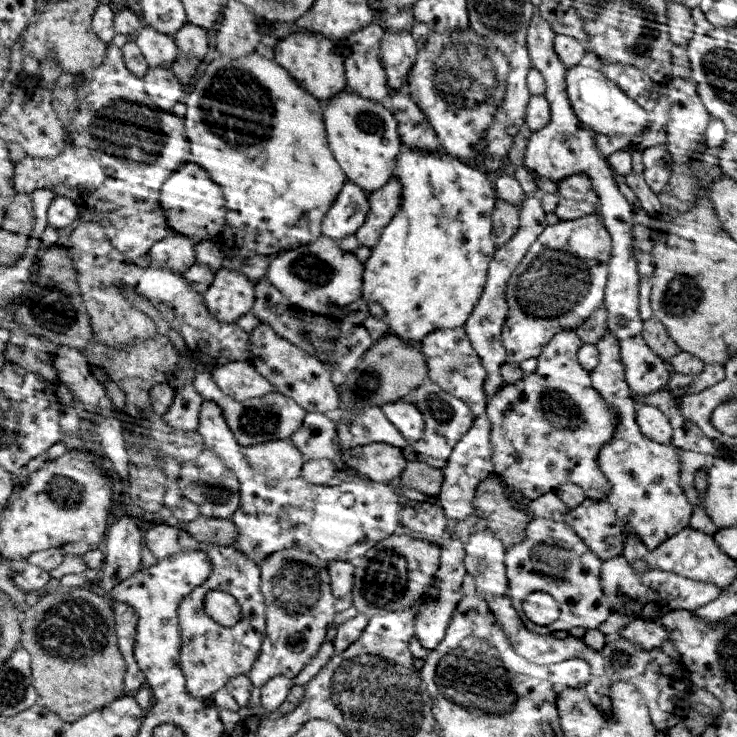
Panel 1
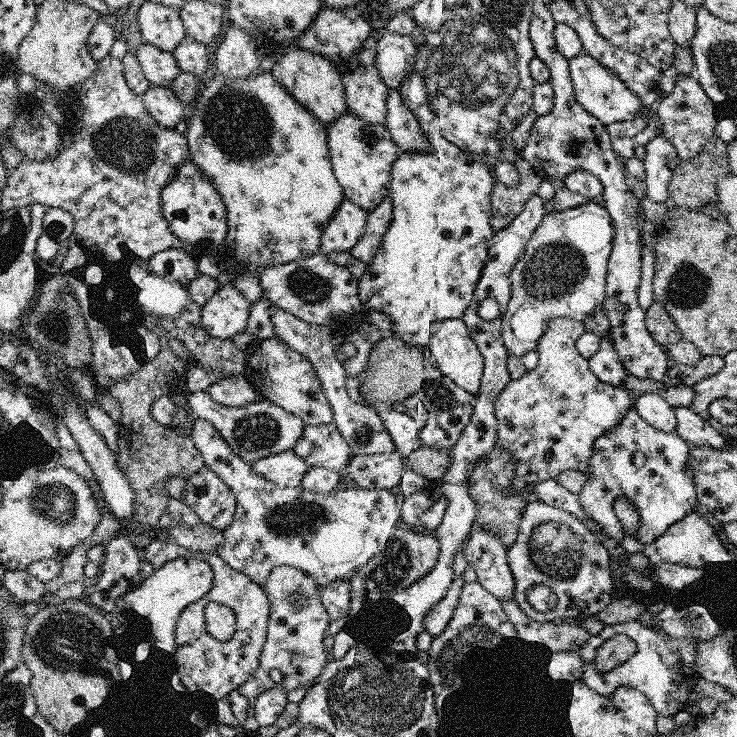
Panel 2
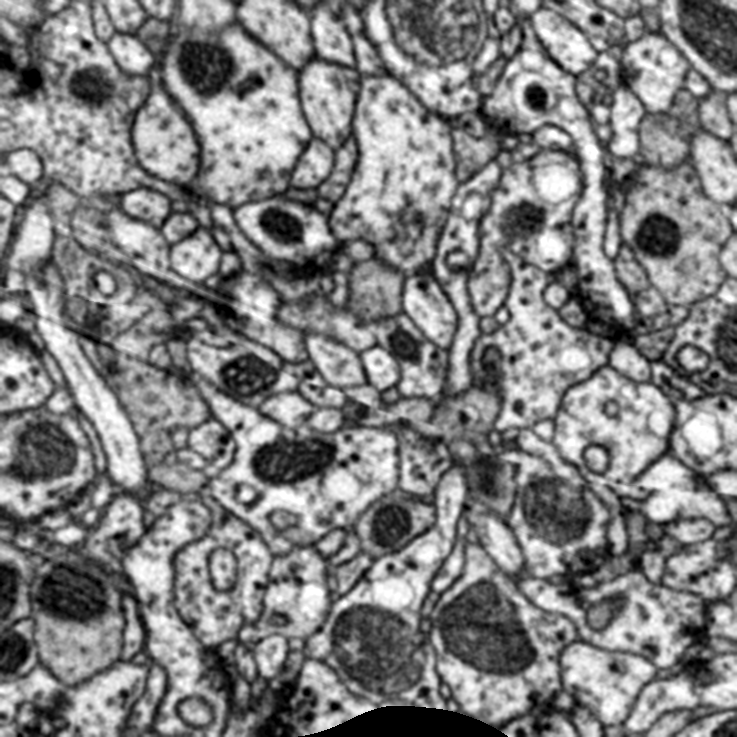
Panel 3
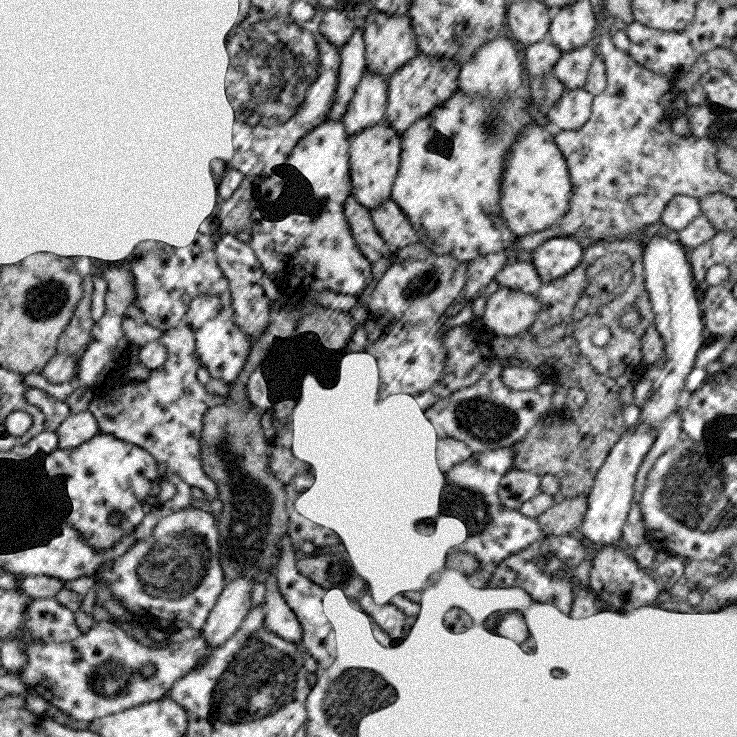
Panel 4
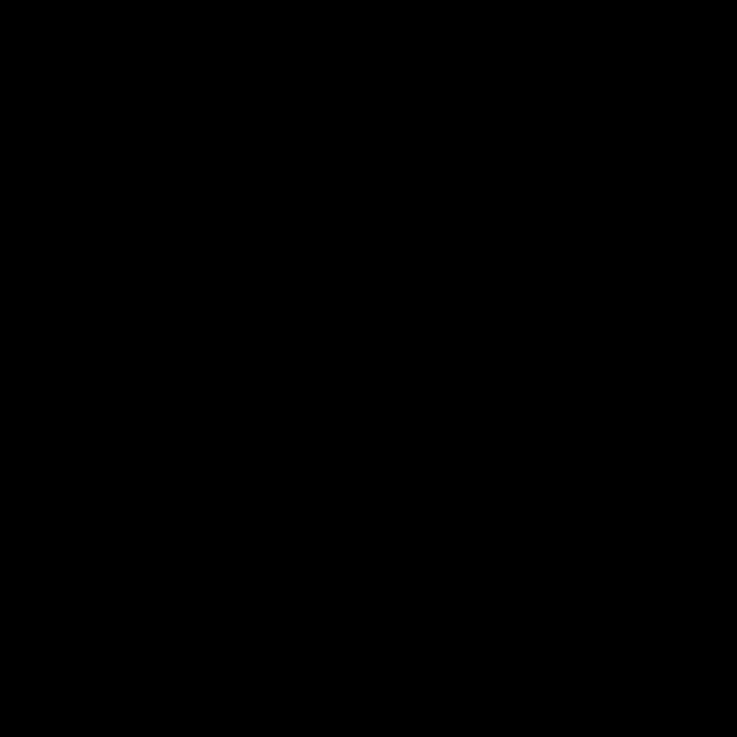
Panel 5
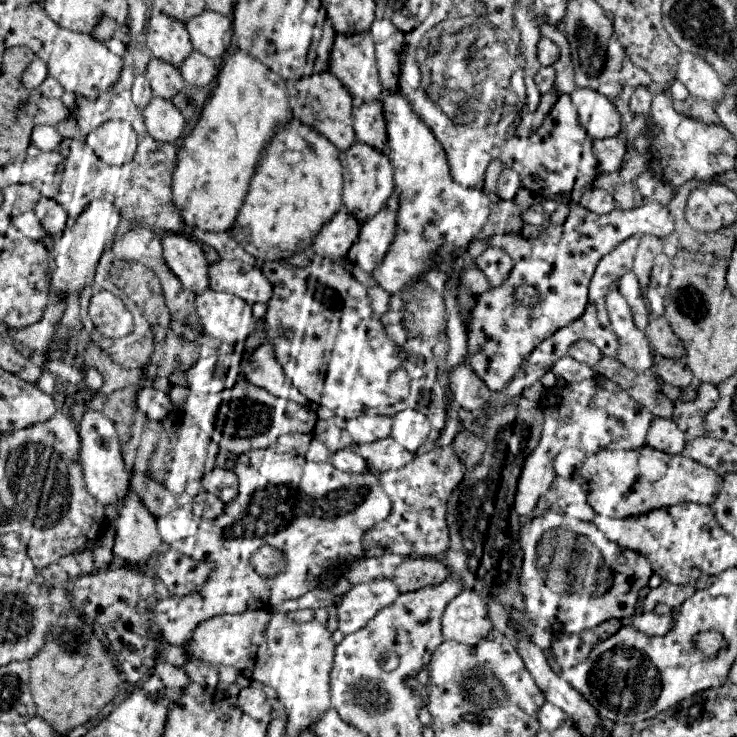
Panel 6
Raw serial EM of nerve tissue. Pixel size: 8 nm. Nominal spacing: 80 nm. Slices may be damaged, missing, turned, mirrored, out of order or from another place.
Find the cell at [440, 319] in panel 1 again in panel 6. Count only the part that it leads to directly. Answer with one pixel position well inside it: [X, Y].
[438, 217]

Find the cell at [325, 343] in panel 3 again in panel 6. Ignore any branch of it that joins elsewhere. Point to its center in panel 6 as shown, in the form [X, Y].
[363, 429]

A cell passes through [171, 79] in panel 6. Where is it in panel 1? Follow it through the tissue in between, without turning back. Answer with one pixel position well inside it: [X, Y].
[160, 51]

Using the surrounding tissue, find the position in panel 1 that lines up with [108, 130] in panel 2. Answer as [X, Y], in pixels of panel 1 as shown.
[110, 119]

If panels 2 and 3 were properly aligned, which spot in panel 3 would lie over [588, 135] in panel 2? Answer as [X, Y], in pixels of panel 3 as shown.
[552, 85]

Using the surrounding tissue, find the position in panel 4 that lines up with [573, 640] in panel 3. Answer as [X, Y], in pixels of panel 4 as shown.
[166, 694]

